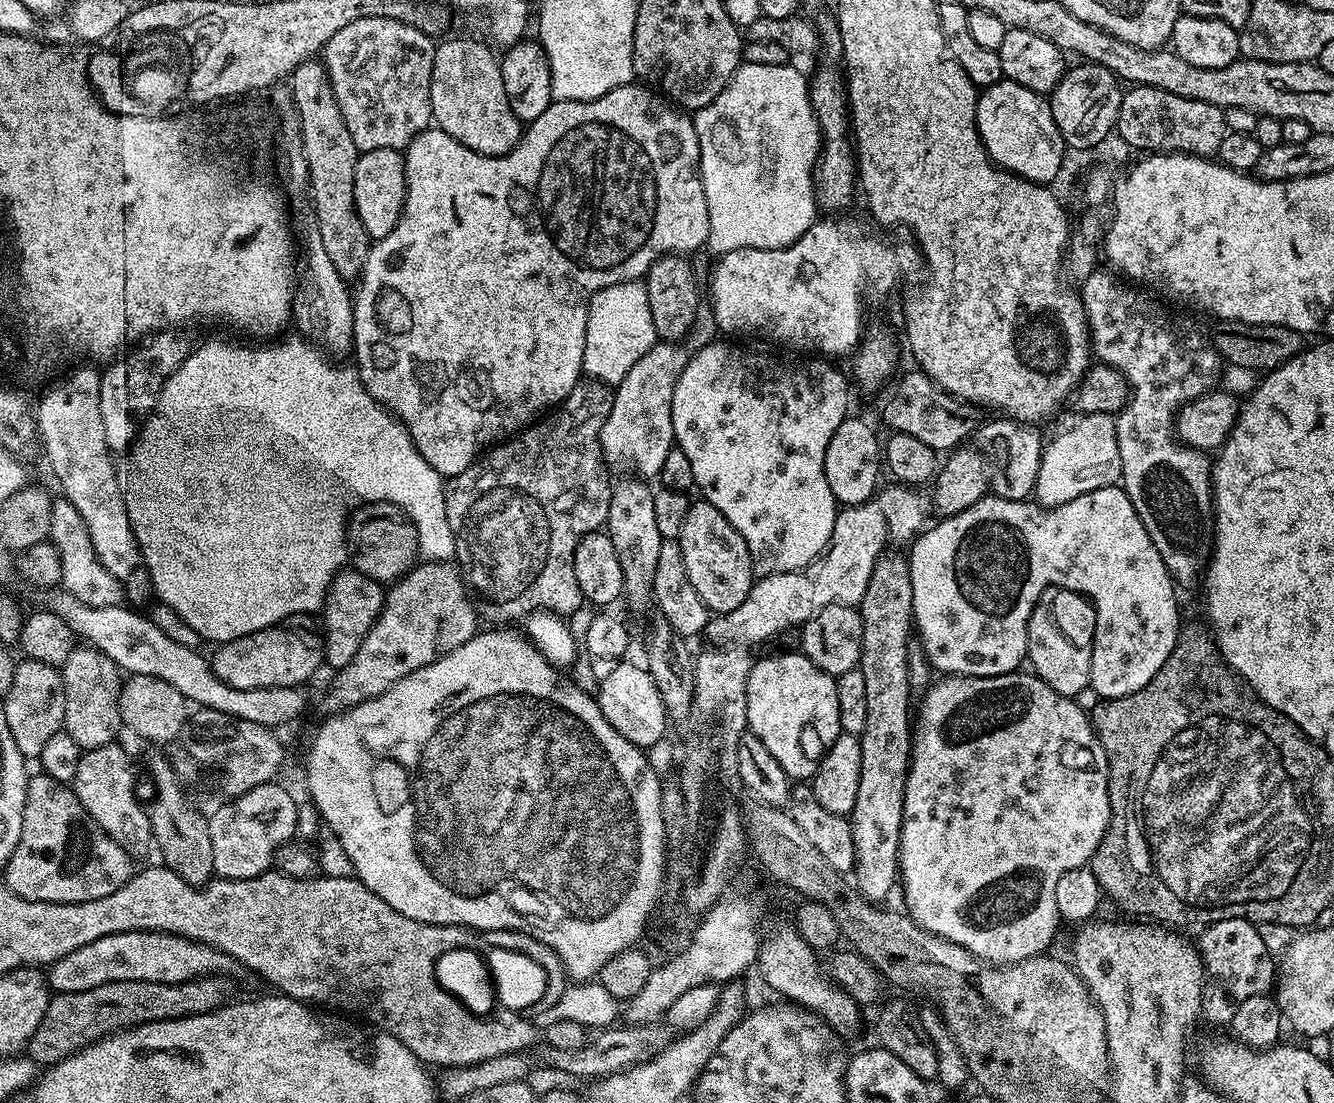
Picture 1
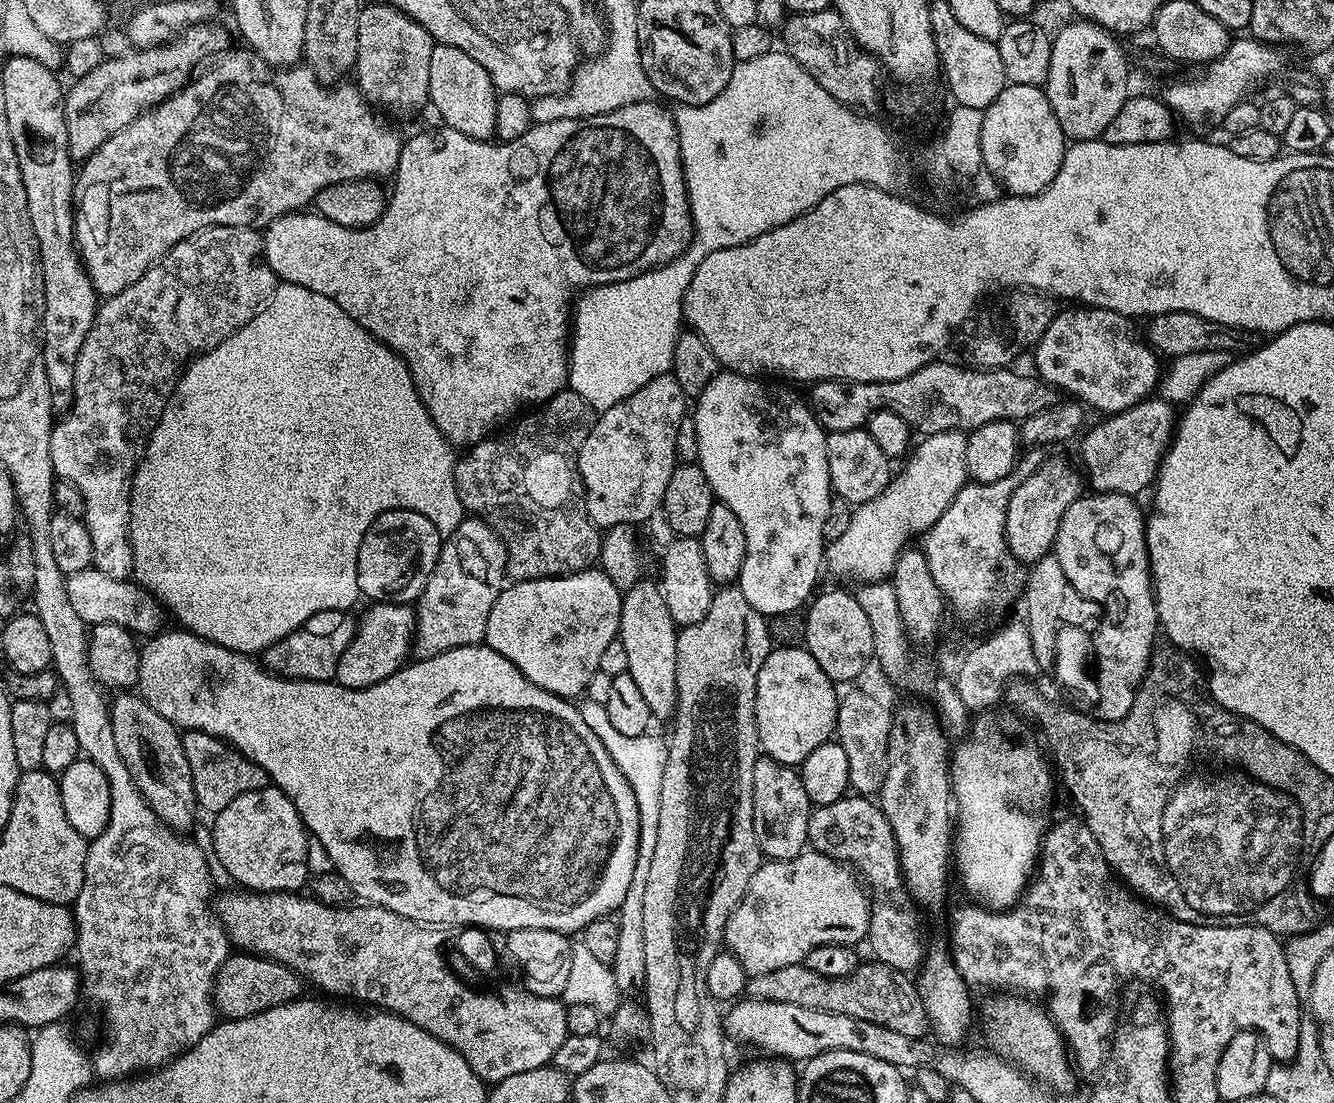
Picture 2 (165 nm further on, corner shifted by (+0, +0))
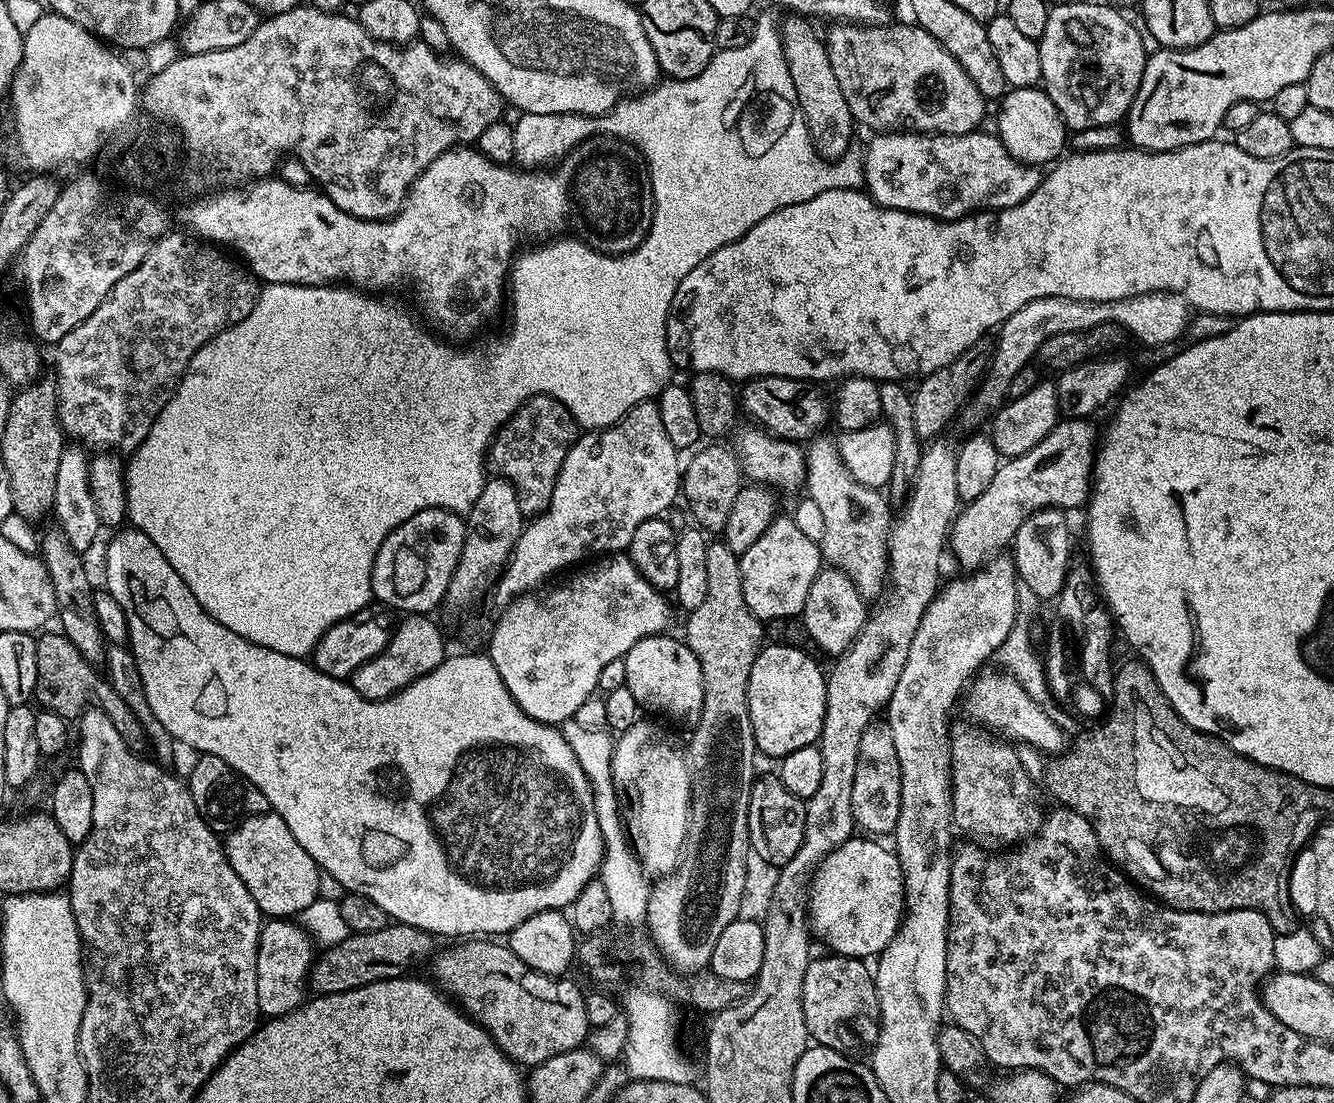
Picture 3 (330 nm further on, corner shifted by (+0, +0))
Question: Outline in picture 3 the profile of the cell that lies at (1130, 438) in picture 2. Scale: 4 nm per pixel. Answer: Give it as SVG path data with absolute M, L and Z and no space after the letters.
M1064 418L1061 419L1034 446L1034 450L1026 450L1026 454L1005 459L1000 469L990 478L990 486L978 494L978 498L967 501L957 511L956 518L952 522L950 533L950 552L956 555L956 560L964 570L983 568L989 560L995 560L1016 539L1018 526L1026 522L1036 512L1044 508L1068 508L1083 509L1088 503L1088 497L1092 494L1092 477L1094 475L1094 453L1098 448L1098 428L1092 425L1093 421L1088 418Z

